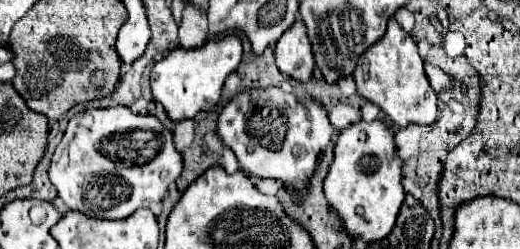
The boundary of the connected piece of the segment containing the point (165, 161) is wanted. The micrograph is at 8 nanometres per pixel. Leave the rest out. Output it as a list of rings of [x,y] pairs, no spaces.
[[[109,106],[83,110],[69,120],[65,136],[53,154],[49,178],[69,210],[79,210],[93,218],[123,220],[135,210],[149,208],[153,202],[159,202],[165,196],[169,184],[179,178],[181,170],[183,156],[173,144],[173,134],[157,116],[133,114],[127,106]]]

